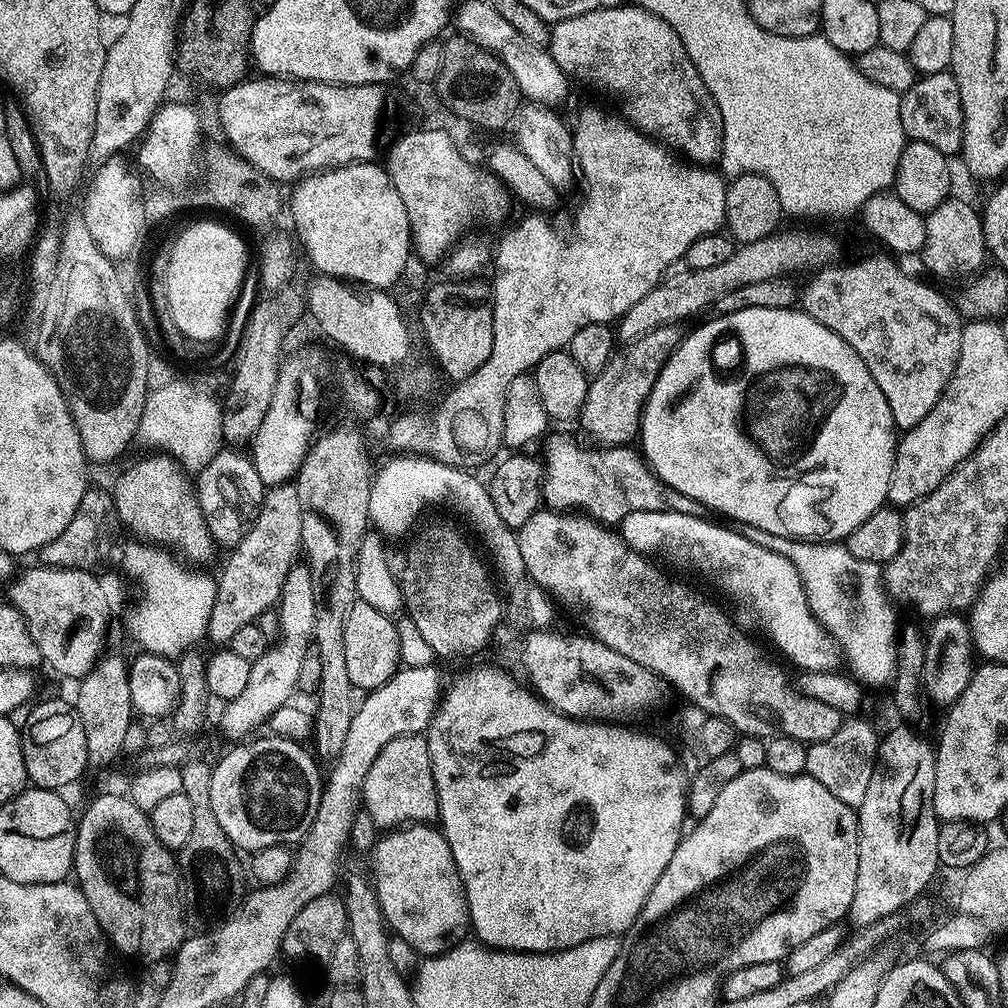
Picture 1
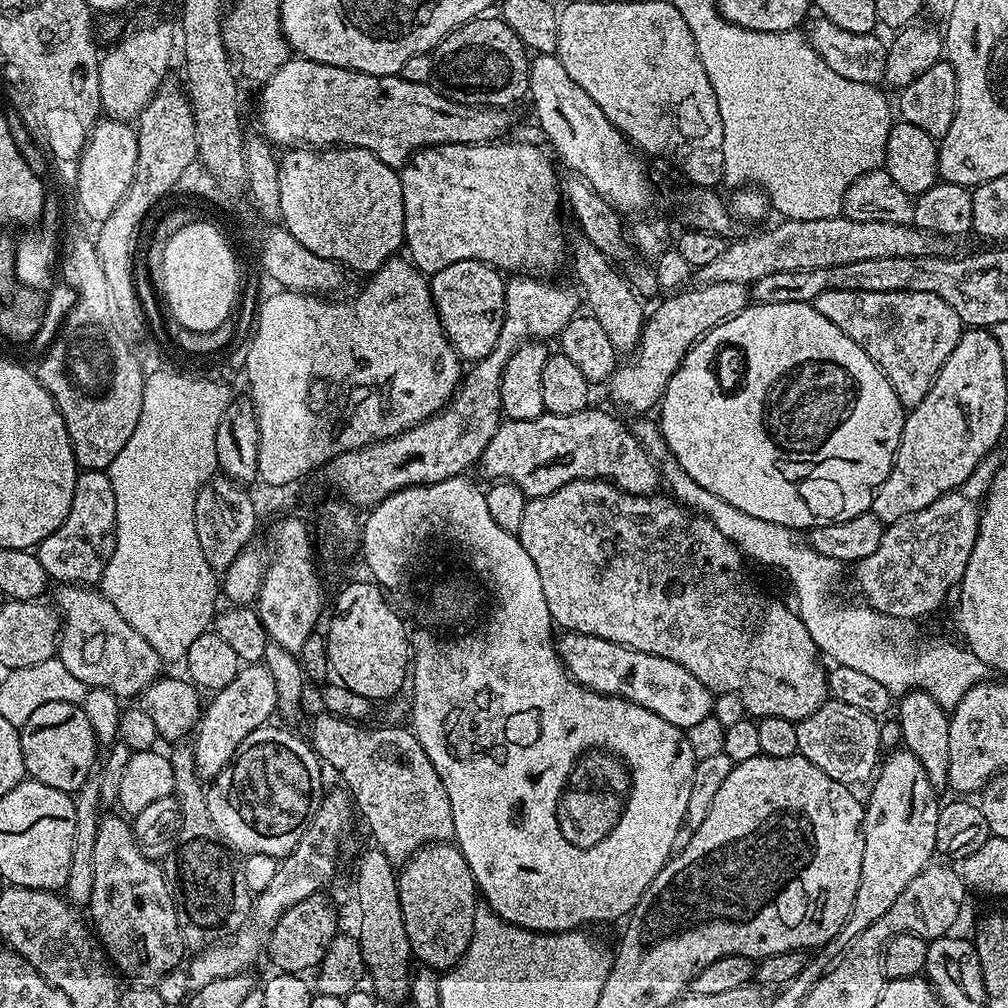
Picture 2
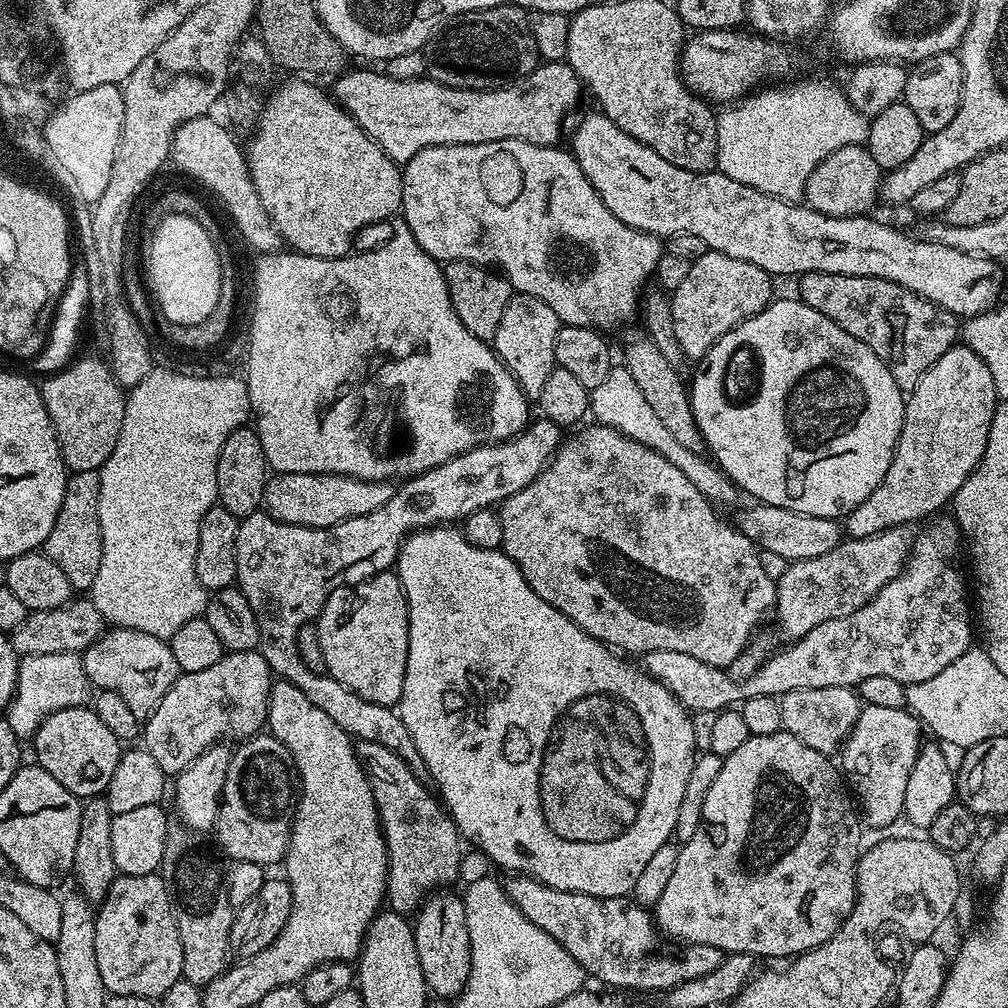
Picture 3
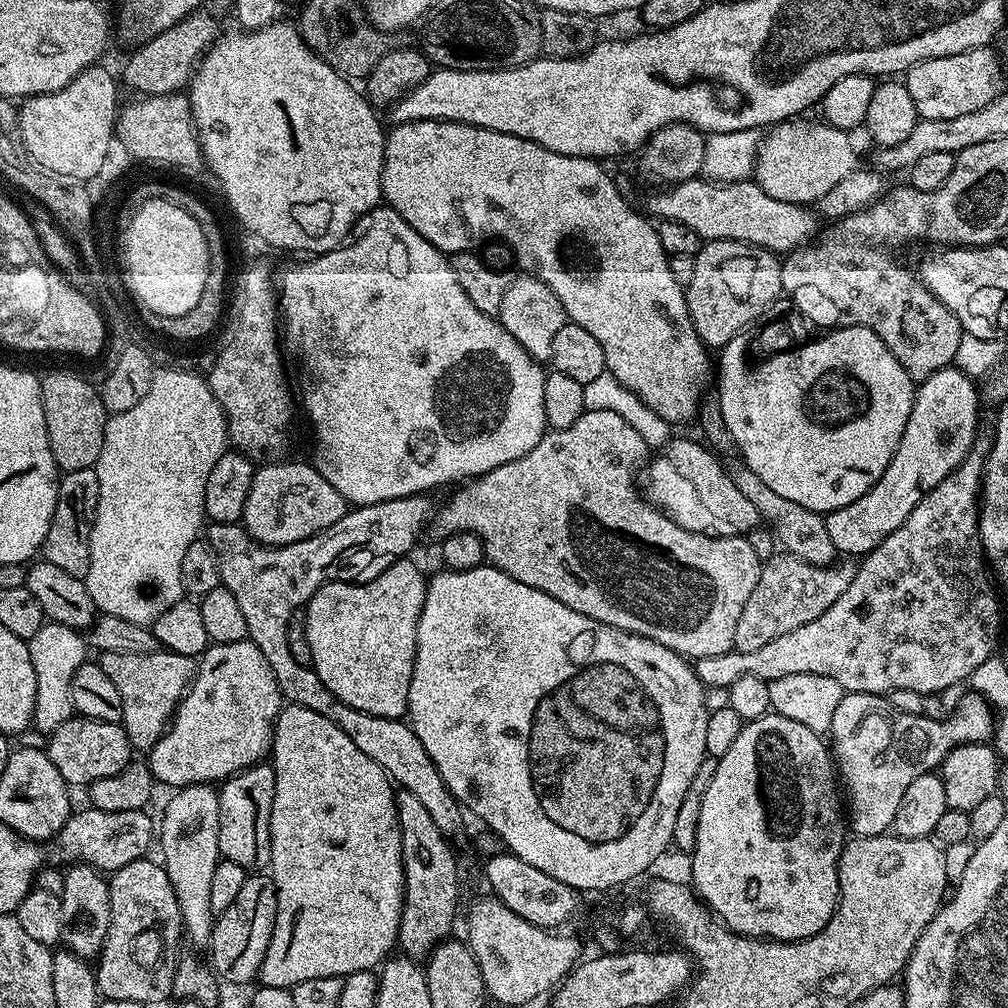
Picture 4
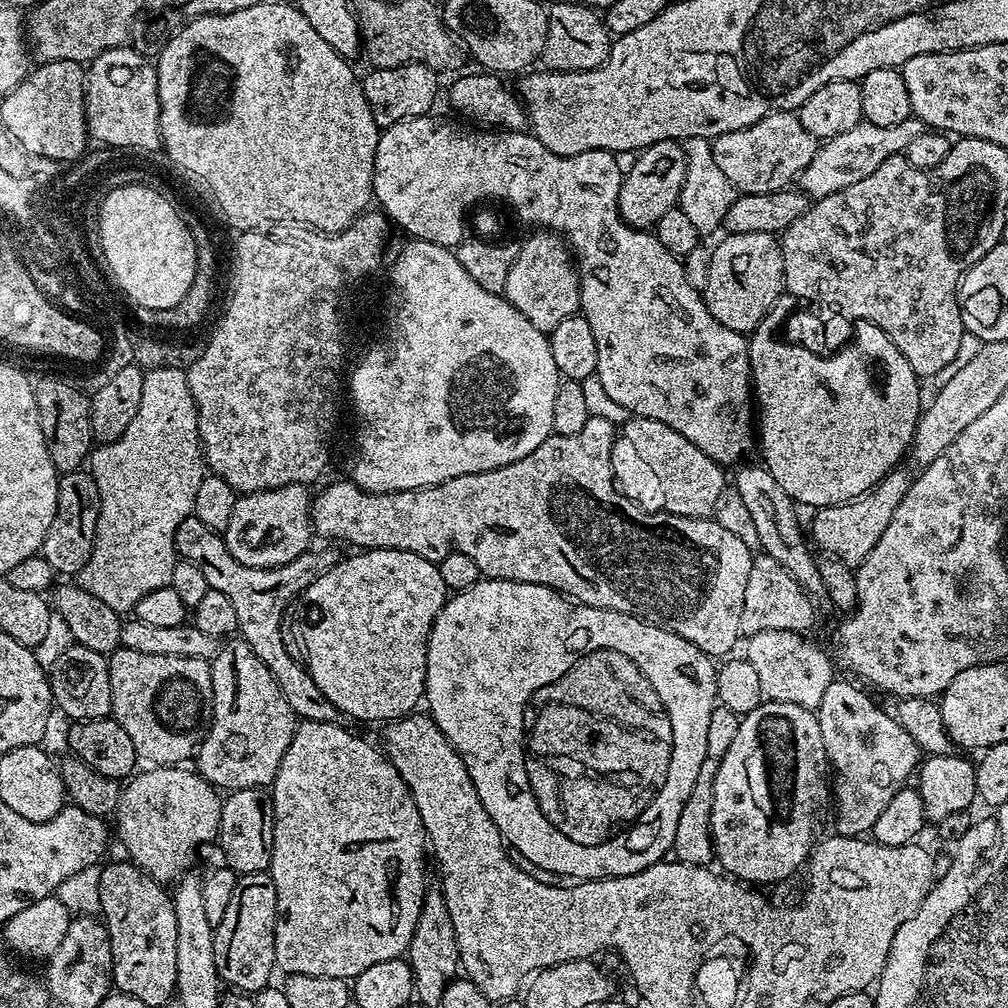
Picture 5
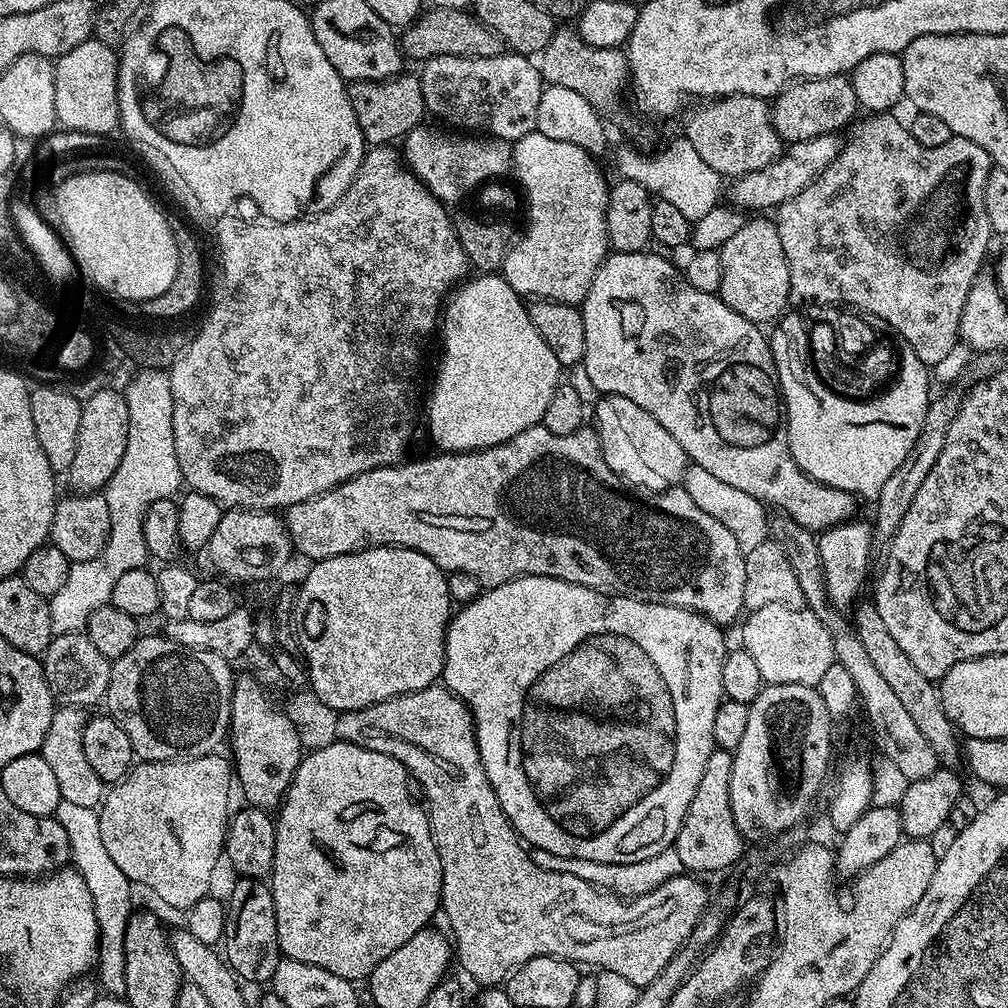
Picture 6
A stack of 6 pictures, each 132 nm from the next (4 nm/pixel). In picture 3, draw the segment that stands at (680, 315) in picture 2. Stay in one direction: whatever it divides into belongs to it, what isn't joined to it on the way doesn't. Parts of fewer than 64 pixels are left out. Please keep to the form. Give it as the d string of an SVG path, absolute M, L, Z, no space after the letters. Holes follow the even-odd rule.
M709 250L702 258L691 261L689 274L670 296L675 337L687 359L699 362L722 334L772 303L772 284L773 277L766 270L742 258L730 258L730 254Z

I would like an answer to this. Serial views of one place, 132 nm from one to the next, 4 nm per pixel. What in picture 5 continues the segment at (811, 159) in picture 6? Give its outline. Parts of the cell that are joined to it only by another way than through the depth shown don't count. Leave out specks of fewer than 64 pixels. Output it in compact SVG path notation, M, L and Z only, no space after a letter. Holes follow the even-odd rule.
M915 118L898 122L898 126L874 126L861 122L851 130L845 130L843 134L823 141L817 147L810 166L806 166L806 170L798 177L799 191L807 192L809 197L819 198L838 190L846 190L846 186L854 186L854 182L862 182L862 178L874 174L874 170L878 170L878 166L882 166L886 158L901 155L904 148L910 146L910 142L925 131L926 125Z

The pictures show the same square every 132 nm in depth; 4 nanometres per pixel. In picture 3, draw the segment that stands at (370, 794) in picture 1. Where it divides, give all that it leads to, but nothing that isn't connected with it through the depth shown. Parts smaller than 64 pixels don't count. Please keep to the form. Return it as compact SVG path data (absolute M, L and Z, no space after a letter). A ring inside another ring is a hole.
M361 740L355 745L355 749L360 763L368 773L374 802L380 815L380 828L384 832L384 845L388 851L387 907L401 914L415 913L429 896L445 886L452 886L448 884L459 878L460 844L462 845L460 831L456 829L456 823L448 815L443 803L434 795L433 789L421 777L414 775L407 762L398 758L394 750L382 746L377 740Z

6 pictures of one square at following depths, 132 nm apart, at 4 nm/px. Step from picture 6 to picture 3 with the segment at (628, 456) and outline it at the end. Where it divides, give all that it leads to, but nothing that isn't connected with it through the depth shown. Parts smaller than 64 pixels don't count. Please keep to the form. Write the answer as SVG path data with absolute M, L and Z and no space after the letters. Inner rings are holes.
M759 502L751 506L752 512L744 512L737 520L734 520L735 527L743 536L750 538L753 544L770 550L770 554L780 555L786 561L822 558L822 554L830 554L830 550L834 550L842 539L840 520L803 516L794 510Z

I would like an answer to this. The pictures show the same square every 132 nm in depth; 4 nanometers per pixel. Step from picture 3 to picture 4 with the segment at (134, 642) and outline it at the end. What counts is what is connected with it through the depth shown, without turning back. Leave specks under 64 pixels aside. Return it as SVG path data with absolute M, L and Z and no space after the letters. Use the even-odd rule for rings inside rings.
M157 650L150 654L101 652L98 663L122 698L122 727L133 749L141 754L151 752L176 715L176 708L194 679L197 661L191 656Z

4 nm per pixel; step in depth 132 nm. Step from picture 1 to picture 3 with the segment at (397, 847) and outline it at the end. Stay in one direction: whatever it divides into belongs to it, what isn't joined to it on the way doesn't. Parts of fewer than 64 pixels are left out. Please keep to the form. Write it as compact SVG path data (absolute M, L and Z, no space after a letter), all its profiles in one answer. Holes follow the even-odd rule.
M440 890L429 896L414 916L418 962L422 962L429 993L436 998L459 996L470 978L470 930L466 930L464 902L448 892Z

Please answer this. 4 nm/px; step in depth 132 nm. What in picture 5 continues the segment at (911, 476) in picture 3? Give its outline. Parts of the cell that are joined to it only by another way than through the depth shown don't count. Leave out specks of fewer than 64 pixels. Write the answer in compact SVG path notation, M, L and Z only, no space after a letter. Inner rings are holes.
M893 470L888 472L879 480L878 483L870 489L869 492L859 496L856 500L847 500L841 504L831 504L825 508L815 509L812 520L812 532L810 528L810 536L813 541L815 539L825 549L825 553L837 556L842 562L859 566L866 558L866 554L870 554L870 550L874 550L874 546L878 542L878 538L882 538L886 526L890 526L890 518L894 518L894 510L898 510L898 502L902 502L902 498L906 494L910 483L910 476L901 470Z

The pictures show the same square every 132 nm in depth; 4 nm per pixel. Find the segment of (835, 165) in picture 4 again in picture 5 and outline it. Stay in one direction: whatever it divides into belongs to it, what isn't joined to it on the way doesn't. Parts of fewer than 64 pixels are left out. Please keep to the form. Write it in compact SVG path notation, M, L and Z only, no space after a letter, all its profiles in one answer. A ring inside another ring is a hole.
M791 111L771 112L766 118L754 122L754 126L715 137L711 145L718 170L730 178L737 193L766 194L785 191L791 185L788 183L791 180L793 183L806 166L810 166L818 141L806 130L806 126L802 126L799 115Z

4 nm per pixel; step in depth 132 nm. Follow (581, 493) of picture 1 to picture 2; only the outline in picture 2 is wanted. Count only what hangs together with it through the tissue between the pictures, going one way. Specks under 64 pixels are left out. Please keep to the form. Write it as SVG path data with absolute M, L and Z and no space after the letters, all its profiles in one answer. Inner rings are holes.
M595 406L578 410L578 414L545 412L544 415L529 420L505 419L498 426L498 430L494 430L494 438L490 438L486 450L482 450L478 470L488 482L516 484L528 498L549 496L554 494L554 490L575 480L606 480L632 496L655 493L659 489L656 487L661 487L662 484L657 461L648 455L633 429L628 424L624 425L618 417L611 416Z

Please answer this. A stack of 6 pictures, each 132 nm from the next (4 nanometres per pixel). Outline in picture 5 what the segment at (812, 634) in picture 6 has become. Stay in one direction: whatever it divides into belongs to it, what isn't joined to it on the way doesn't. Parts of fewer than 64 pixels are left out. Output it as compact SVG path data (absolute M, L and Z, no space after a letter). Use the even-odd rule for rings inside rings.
M768 630L760 631L747 639L746 659L750 662L750 666L754 666L755 672L758 673L765 700L794 702L798 706L813 710L819 708L822 702L822 694L826 694L826 686L830 686L830 682L834 678L834 672L832 672L831 658L818 645L810 642L808 638L798 632Z

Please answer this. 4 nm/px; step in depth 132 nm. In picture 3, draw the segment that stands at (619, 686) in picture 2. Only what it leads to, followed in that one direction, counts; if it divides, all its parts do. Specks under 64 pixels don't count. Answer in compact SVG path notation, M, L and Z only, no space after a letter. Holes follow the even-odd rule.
M933 519L933 524L913 539L904 567L878 590L873 600L846 618L814 626L814 630L789 643L789 648L773 651L760 669L744 682L735 684L725 669L698 662L698 658L674 650L643 653L642 667L648 675L662 682L692 714L708 710L719 712L733 702L743 702L752 696L779 698L790 690L803 688L852 688L866 678L895 678L906 686L926 682L934 678L934 674L946 670L954 658L962 658L966 649L974 644L970 588L964 585L964 572L960 569L962 533L955 519L947 519Z

